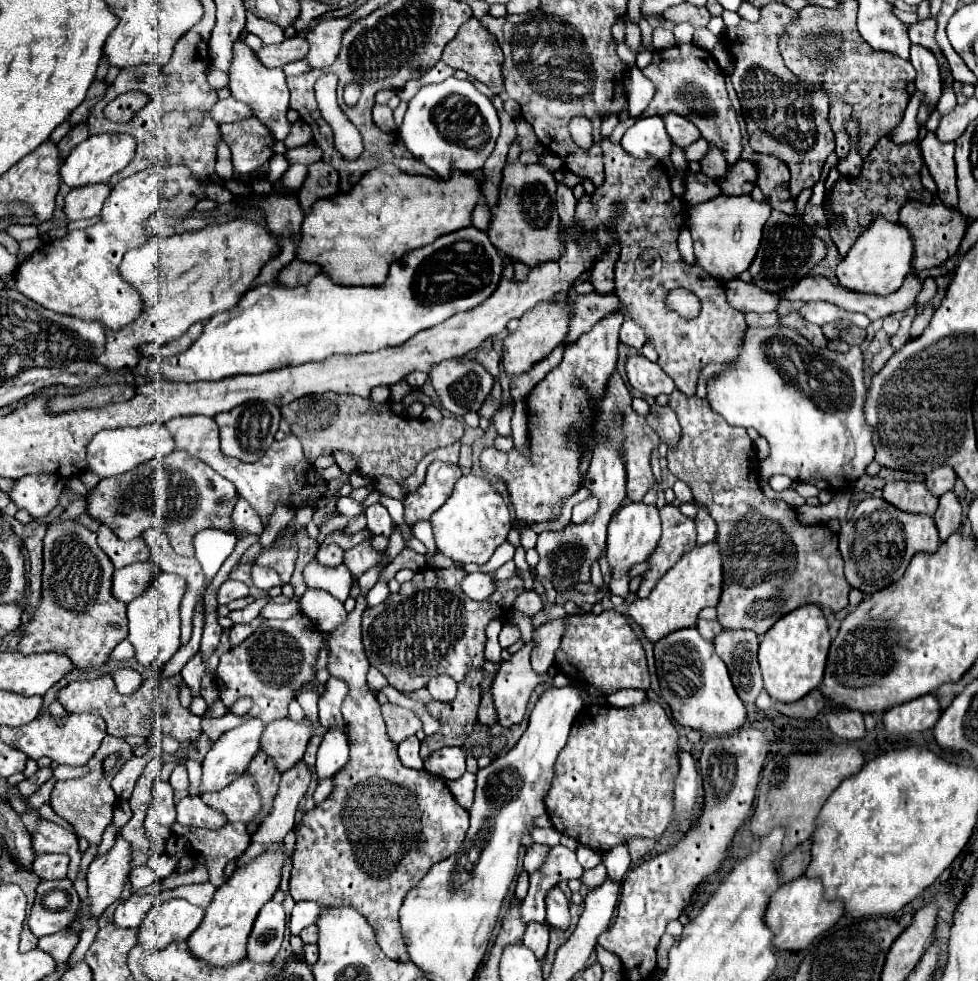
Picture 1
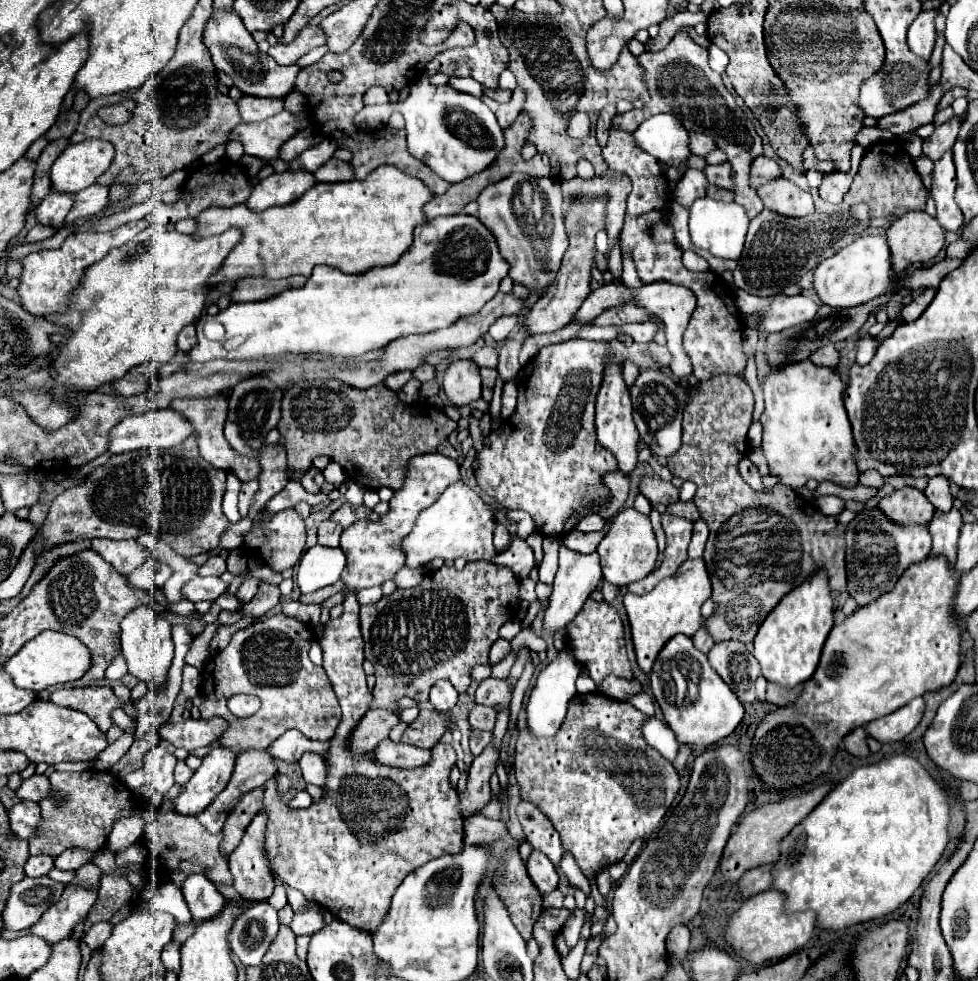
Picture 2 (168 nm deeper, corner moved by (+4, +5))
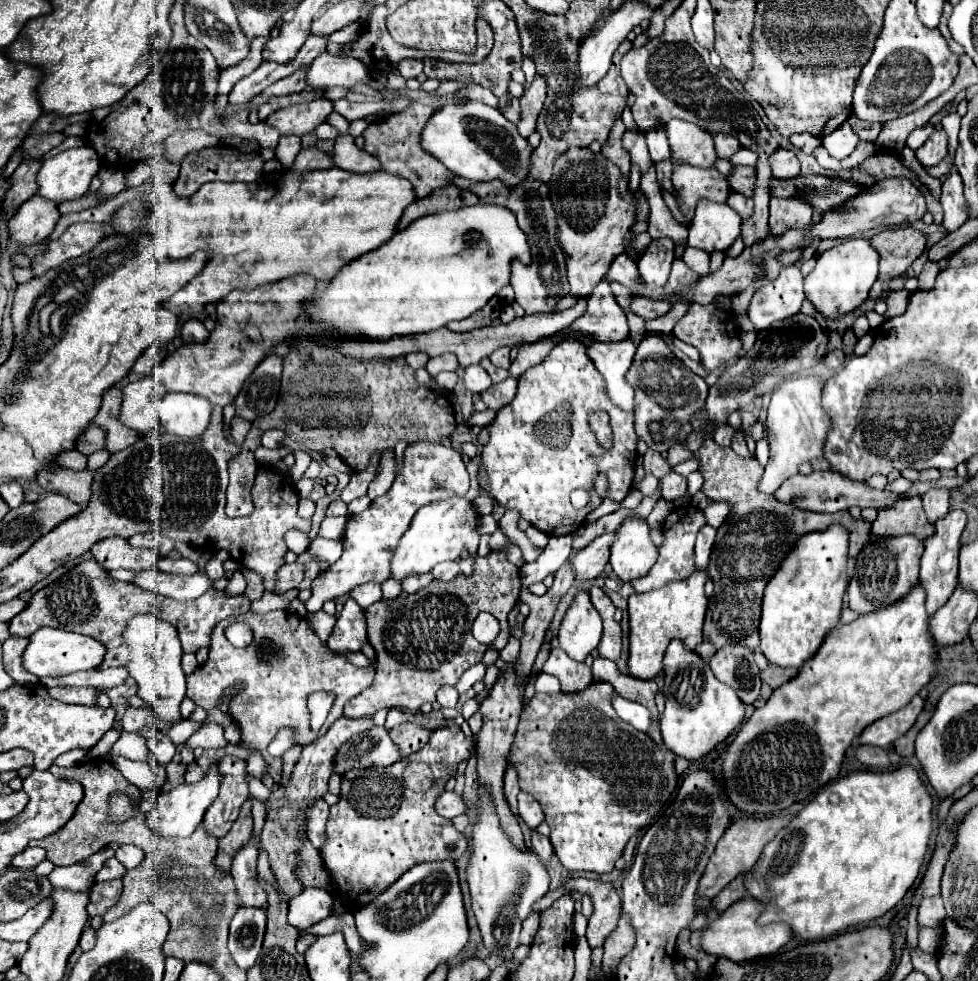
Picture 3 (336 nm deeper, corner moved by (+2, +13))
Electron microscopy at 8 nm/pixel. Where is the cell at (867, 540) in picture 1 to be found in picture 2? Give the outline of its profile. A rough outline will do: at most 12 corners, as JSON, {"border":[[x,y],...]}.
{"border":[[877,508],[847,528],[847,592],[887,594],[931,552],[927,528]]}

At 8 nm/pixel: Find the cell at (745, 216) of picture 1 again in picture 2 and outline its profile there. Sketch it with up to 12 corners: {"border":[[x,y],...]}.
{"border":[[699,198],[691,206],[693,246],[737,260],[749,218],[739,204]]}

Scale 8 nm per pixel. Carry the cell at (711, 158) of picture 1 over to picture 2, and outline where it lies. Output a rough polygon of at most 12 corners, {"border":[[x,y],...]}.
{"border":[[731,164],[707,166],[705,174],[717,188],[733,190]]}

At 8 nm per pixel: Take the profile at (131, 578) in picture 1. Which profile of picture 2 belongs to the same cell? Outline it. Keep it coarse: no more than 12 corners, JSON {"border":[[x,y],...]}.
{"border":[[149,558],[135,570],[129,584],[152,592],[171,576],[171,568]]}

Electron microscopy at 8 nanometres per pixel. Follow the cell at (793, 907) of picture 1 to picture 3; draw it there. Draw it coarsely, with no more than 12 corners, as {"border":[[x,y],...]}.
{"border":[[747,896],[701,934],[701,948],[733,962],[775,954],[793,932],[761,926]]}

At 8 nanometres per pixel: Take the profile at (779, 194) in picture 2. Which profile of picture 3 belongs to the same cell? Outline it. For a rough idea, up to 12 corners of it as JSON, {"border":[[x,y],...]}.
{"border":[[771,196],[769,230],[805,228],[813,206],[803,196]]}

